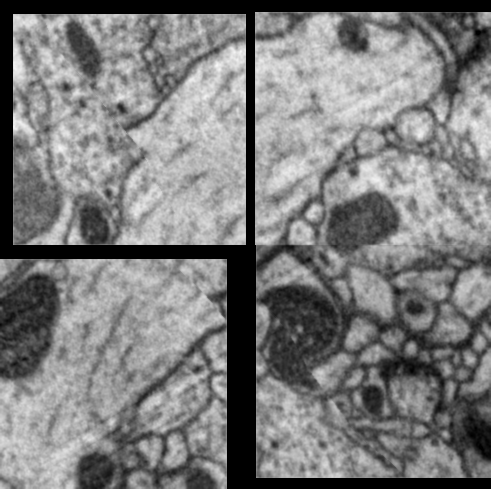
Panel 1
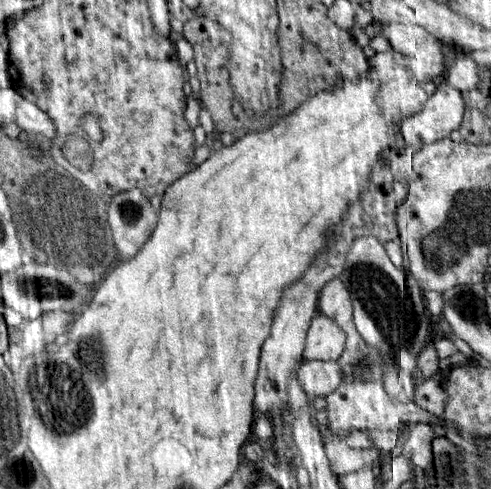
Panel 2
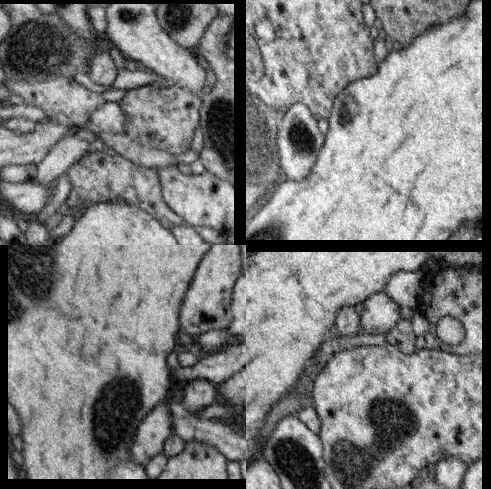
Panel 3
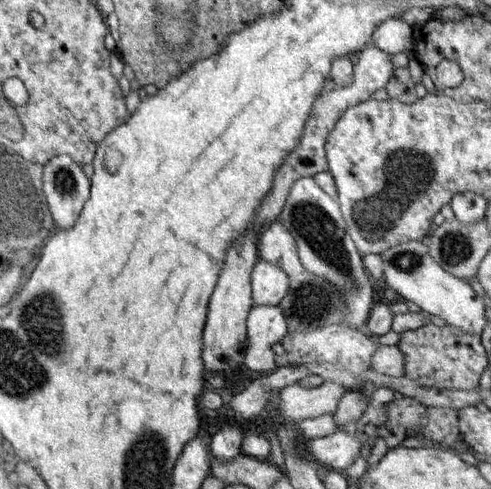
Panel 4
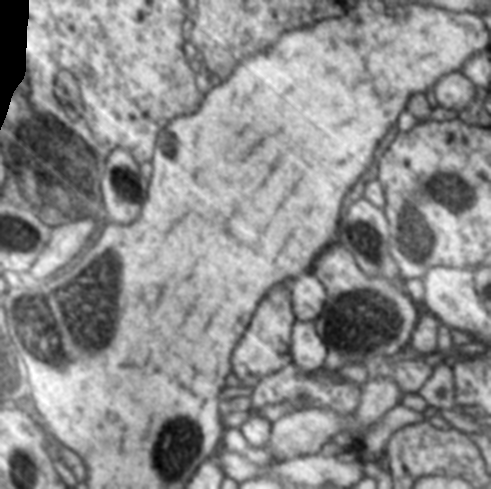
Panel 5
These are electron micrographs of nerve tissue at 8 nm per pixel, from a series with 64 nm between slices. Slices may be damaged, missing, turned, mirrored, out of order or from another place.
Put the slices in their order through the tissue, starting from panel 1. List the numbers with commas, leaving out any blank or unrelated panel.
1, 5, 3, 4, 2

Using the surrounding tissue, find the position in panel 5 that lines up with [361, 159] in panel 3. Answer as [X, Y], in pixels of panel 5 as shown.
[186, 197]

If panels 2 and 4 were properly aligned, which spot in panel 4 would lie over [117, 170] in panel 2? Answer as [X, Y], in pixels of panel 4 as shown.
[48, 134]

